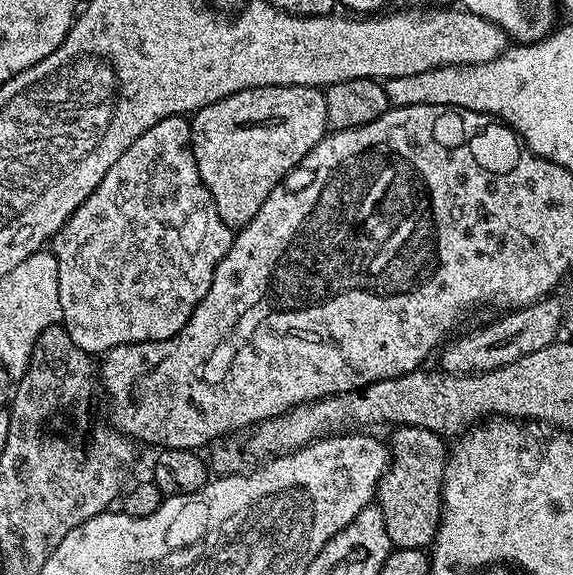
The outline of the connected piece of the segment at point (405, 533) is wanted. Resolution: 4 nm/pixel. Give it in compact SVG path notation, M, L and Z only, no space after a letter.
M399 426L387 438L387 449L391 459L389 469L377 485L375 505L382 512L390 544L399 550L425 550L432 547L433 538L441 523L441 489L447 461L447 442L441 435L422 426Z

